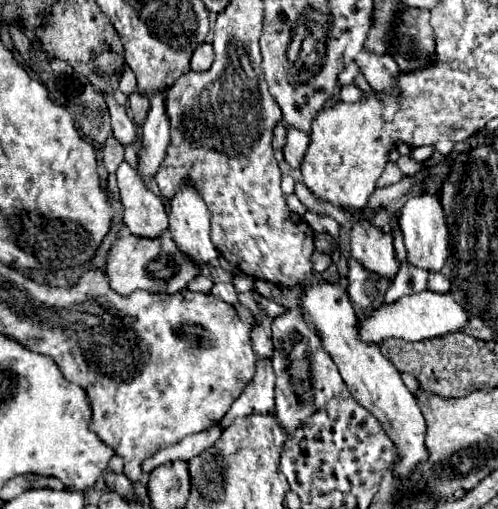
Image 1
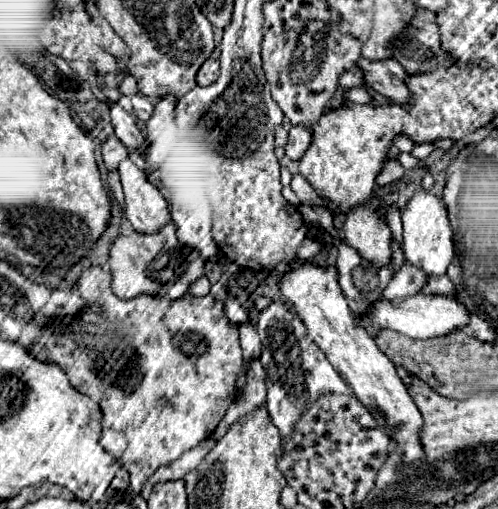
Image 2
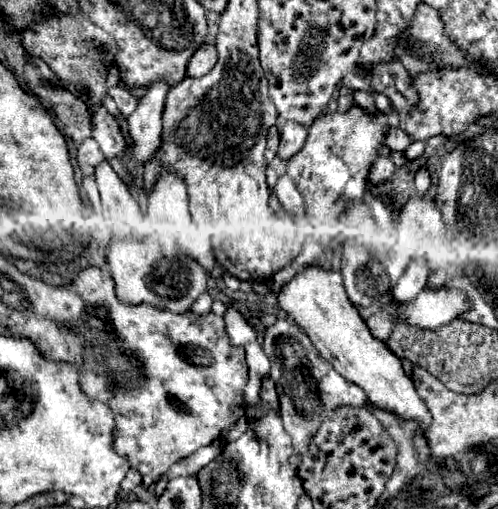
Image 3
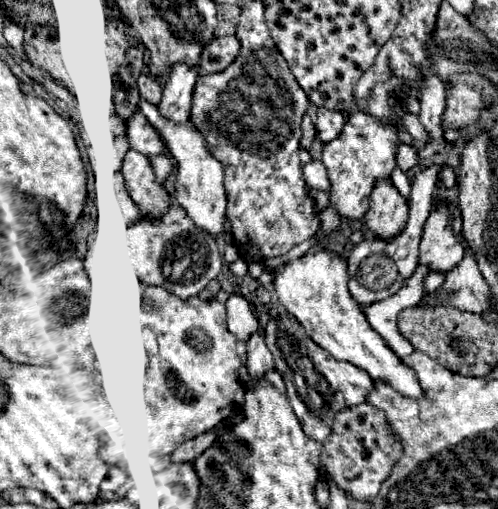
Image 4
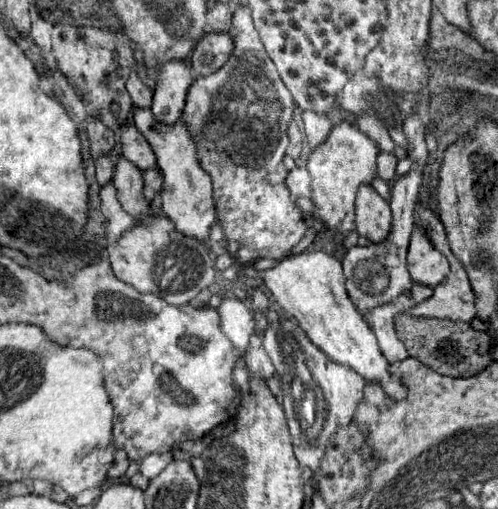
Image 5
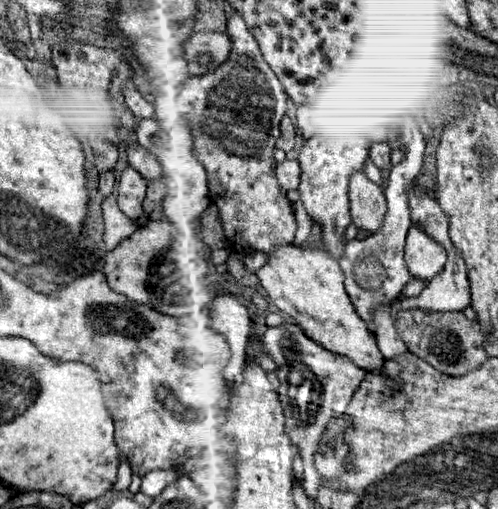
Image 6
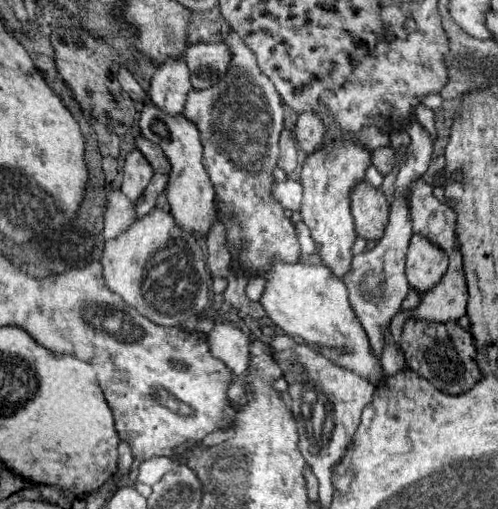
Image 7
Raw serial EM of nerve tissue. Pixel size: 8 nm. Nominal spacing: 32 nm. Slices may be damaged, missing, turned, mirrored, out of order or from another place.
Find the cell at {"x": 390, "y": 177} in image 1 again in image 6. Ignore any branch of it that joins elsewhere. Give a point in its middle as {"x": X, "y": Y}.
{"x": 380, "y": 152}

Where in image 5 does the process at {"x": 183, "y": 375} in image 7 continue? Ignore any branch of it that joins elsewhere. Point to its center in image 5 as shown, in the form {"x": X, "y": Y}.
{"x": 169, "y": 367}

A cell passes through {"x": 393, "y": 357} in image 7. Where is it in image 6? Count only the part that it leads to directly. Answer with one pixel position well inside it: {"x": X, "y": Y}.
{"x": 389, "y": 343}

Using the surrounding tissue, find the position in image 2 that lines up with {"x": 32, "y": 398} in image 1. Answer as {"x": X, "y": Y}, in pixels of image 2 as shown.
{"x": 40, "y": 407}

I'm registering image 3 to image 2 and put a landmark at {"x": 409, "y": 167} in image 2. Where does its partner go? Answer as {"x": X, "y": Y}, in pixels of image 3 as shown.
{"x": 405, "y": 167}

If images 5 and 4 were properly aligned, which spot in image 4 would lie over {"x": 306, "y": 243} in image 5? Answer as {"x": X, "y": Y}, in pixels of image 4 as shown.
{"x": 313, "y": 239}

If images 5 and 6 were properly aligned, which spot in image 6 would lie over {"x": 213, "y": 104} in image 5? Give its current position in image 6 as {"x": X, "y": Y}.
{"x": 207, "y": 99}

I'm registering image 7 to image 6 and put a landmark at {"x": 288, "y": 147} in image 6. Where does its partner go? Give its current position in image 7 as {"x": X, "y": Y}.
{"x": 289, "y": 166}

